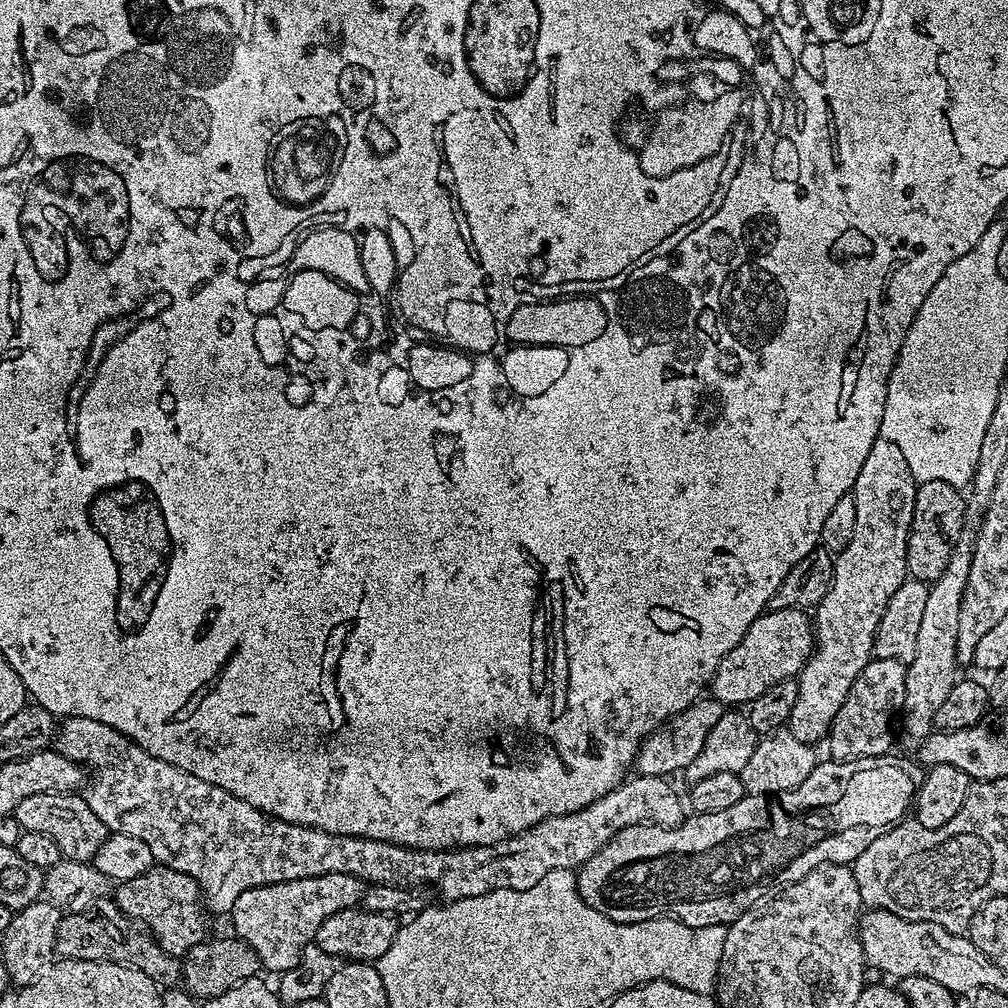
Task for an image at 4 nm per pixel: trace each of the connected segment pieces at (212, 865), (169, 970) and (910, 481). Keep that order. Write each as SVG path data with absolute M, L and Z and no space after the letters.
M67 717L59 725L54 748L74 763L96 771L93 776L91 773L87 781L83 798L90 810L94 810L94 814L102 818L109 833L130 834L130 838L146 842L157 865L173 868L194 878L194 882L200 886L207 911L212 914L231 913L234 902L238 902L238 894L245 890L298 878L314 878L322 874L354 874L365 885L389 884L395 888L427 886L444 902L478 898L478 894L490 894L490 890L530 890L530 886L538 886L538 882L542 882L542 878L546 878L550 870L579 869L580 865L594 858L594 854L598 854L598 850L602 850L602 846L606 846L606 842L610 842L614 834L626 830L626 826L661 824L663 828L674 828L686 819L685 801L674 789L668 788L669 781L665 777L636 774L625 779L610 794L590 802L590 806L582 806L582 810L570 814L546 818L530 826L530 830L511 836L509 840L490 846L435 852L407 848L385 840L330 834L317 828L276 820L250 806L250 802L242 802L242 798L234 798L234 794L218 786L210 786L210 782L202 782L202 778L194 778L194 774L186 774L186 770L170 766L170 762L154 758L146 750L142 750L142 746L127 740L118 730L102 722L94 722L94 718Z
M105 898L84 912L61 915L56 956L65 960L108 960L111 964L127 964L144 972L160 986L176 986L182 980L181 961L166 954L166 950L162 950L162 946L152 938L151 932L131 920L112 898Z
M876 440L850 493L858 513L854 535L850 537L850 546L835 557L830 590L826 590L826 598L814 609L812 657L804 663L796 680L798 699L794 710L790 710L786 728L800 742L816 746L827 737L838 710L842 710L842 702L846 702L846 694L850 694L850 686L854 686L854 678L874 659L874 634L882 614L886 614L886 602L909 579L906 550L917 487L898 446Z

